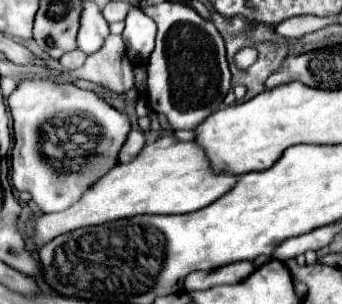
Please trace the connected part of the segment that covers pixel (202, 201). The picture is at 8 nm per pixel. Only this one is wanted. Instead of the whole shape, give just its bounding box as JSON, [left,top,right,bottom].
[35,134,237,246]

